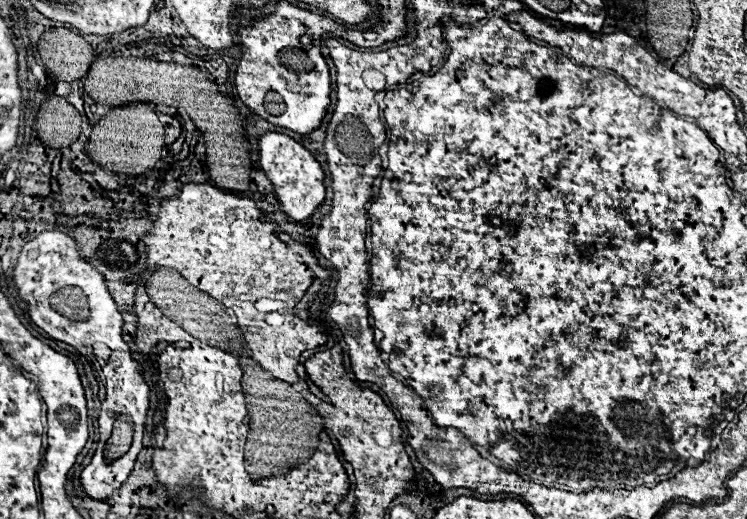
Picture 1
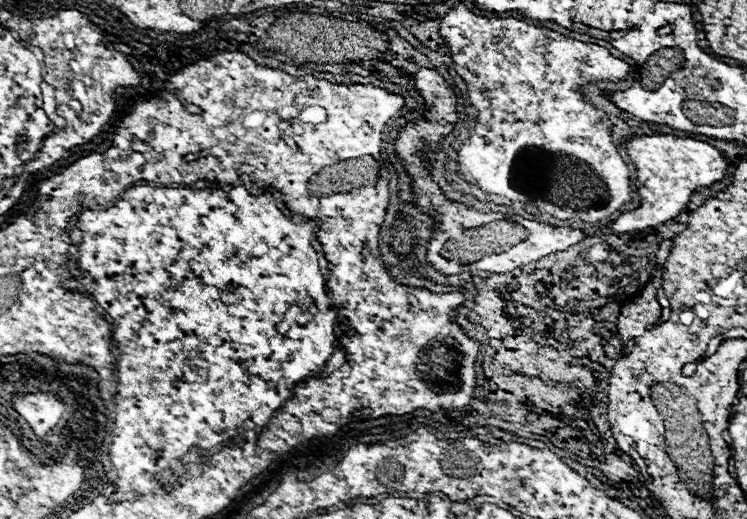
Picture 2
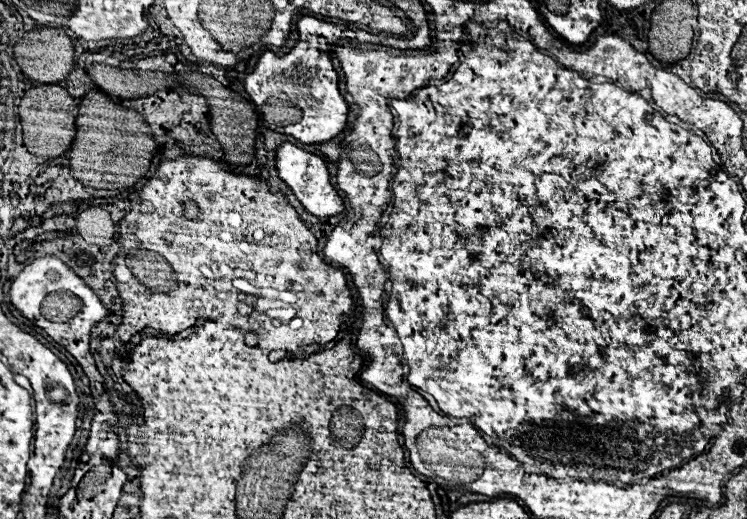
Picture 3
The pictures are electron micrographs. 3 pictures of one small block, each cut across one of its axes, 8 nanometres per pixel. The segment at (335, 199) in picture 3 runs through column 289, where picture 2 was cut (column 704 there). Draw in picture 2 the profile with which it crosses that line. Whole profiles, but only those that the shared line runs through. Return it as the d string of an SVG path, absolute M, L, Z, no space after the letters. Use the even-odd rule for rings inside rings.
M672 134L632 136L624 140L624 148L636 170L636 188L640 188L640 200L636 208L622 212L610 222L610 226L604 226L604 230L612 230L614 234L644 230L676 218L688 204L694 190L722 180L728 168L726 158L714 146Z

